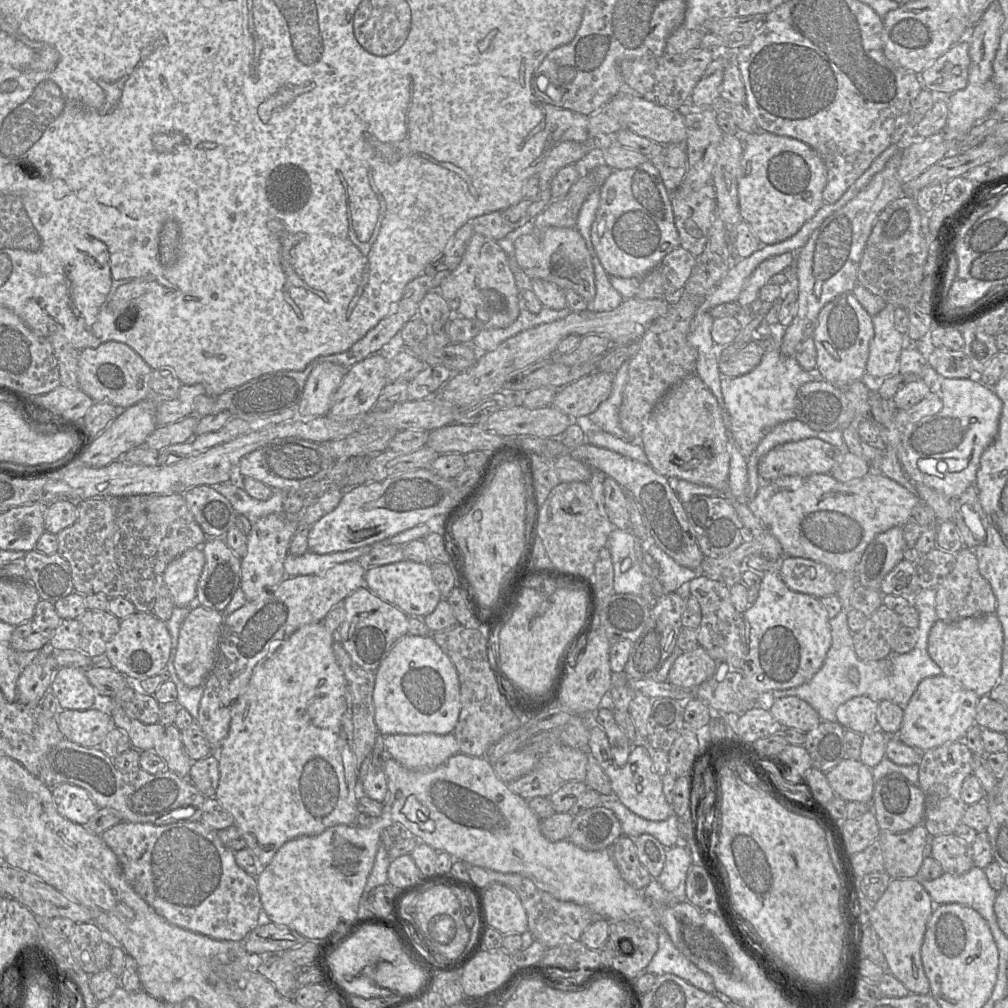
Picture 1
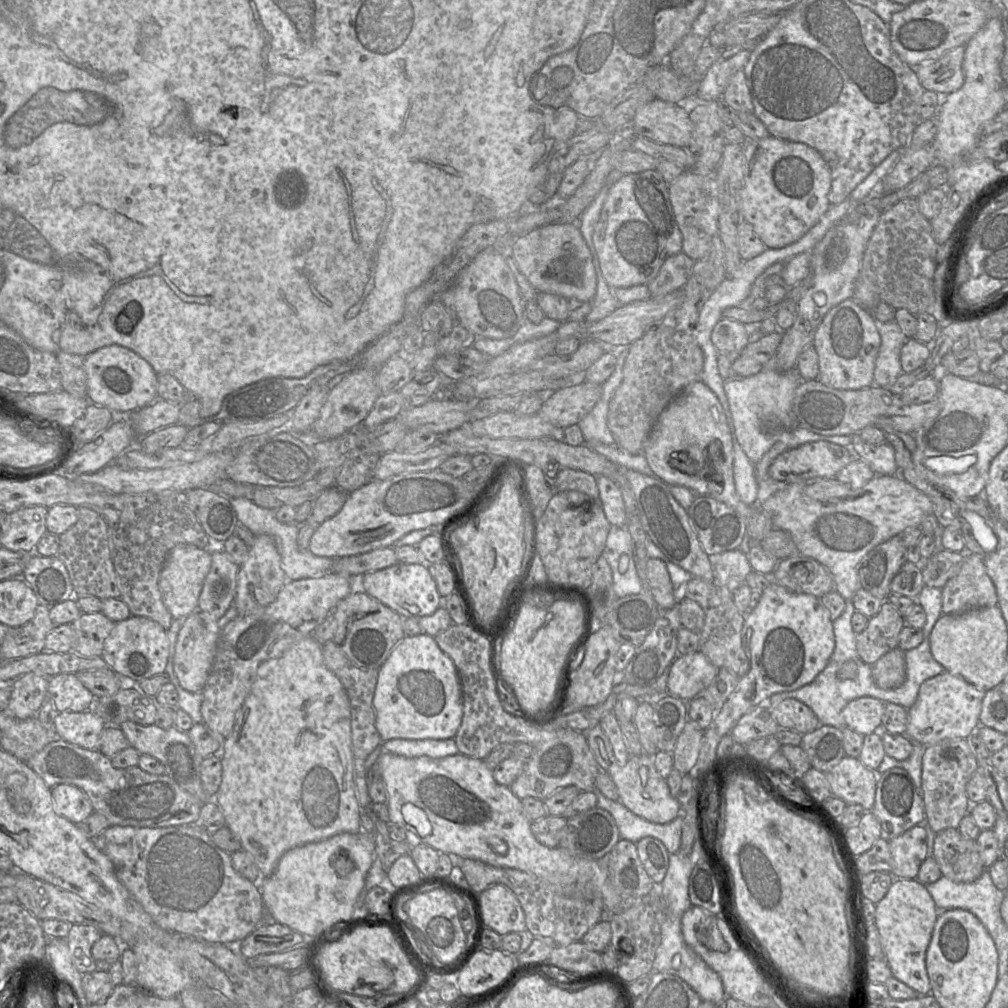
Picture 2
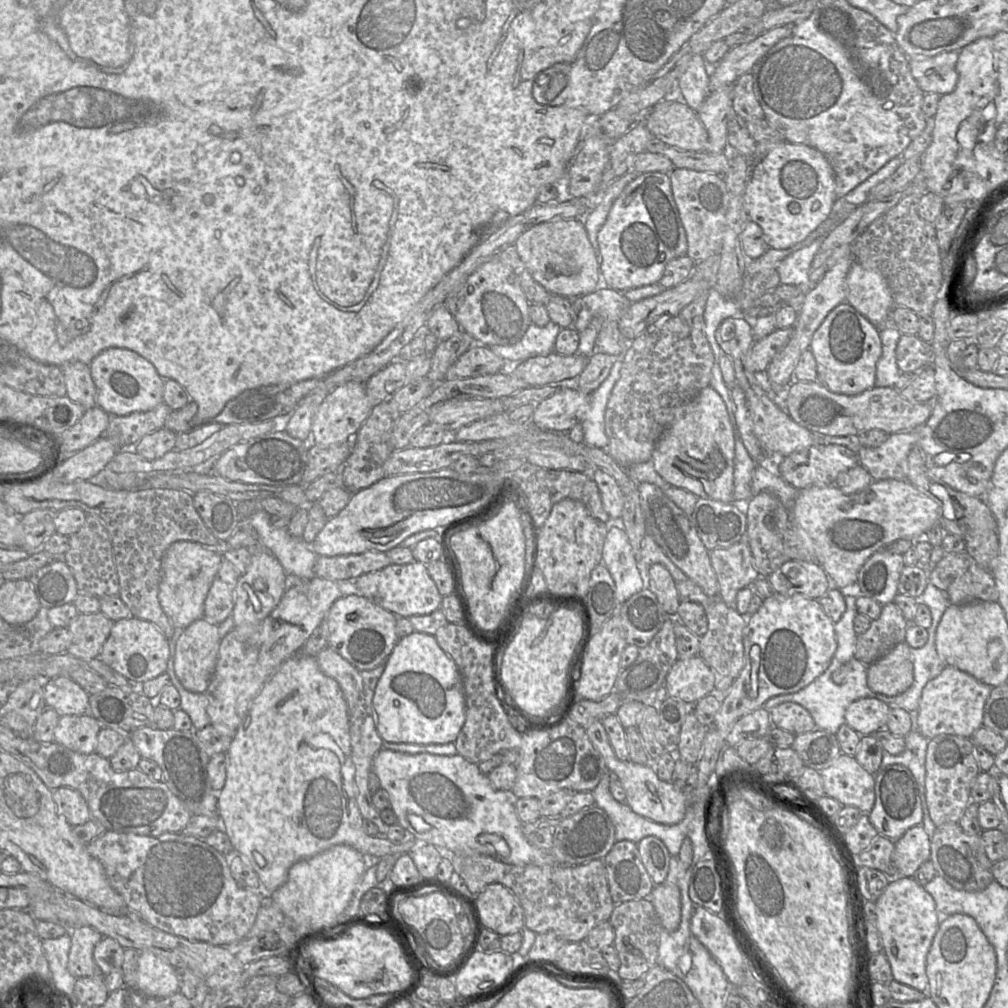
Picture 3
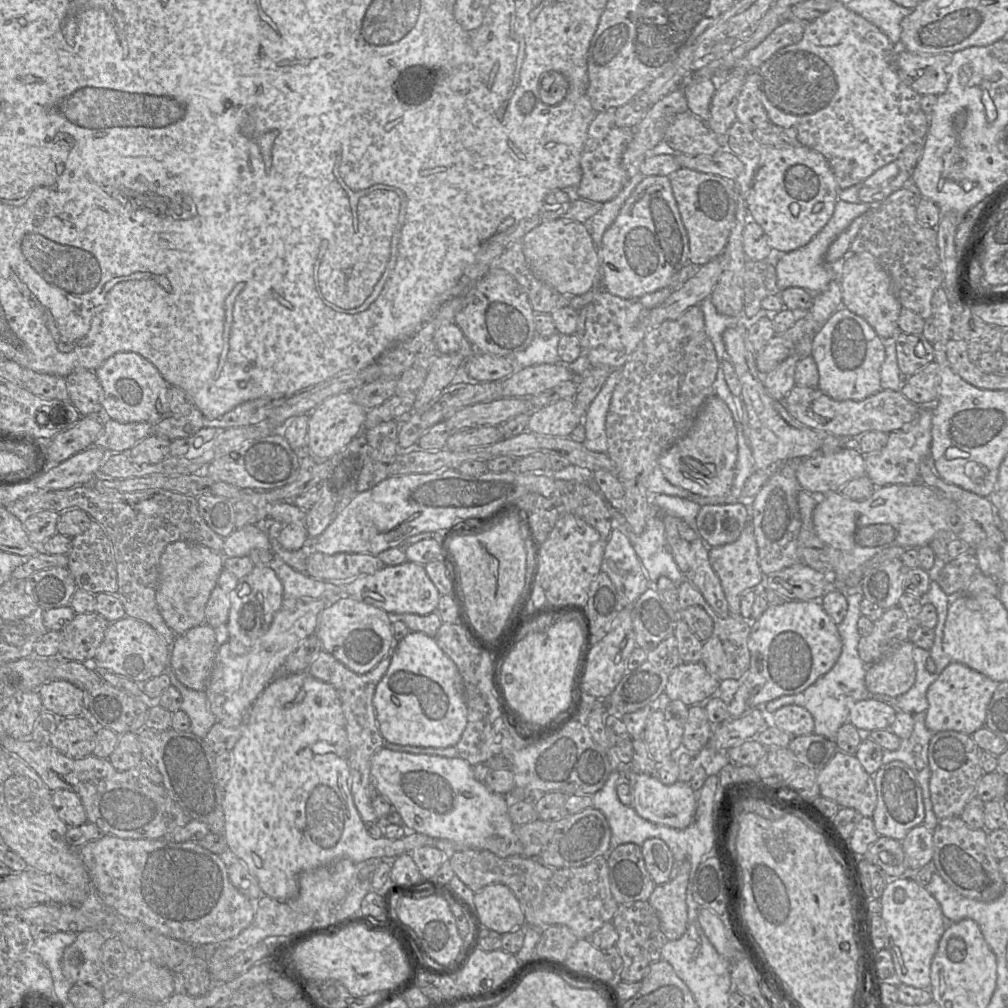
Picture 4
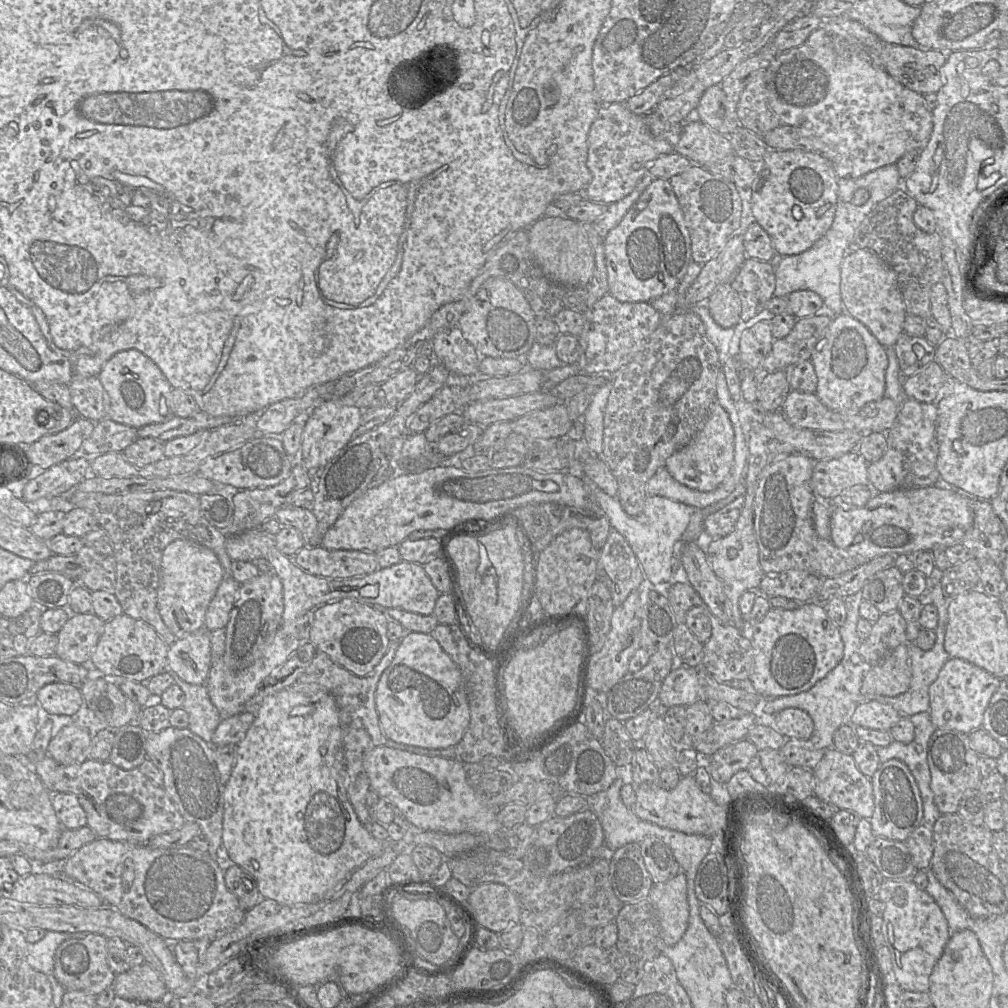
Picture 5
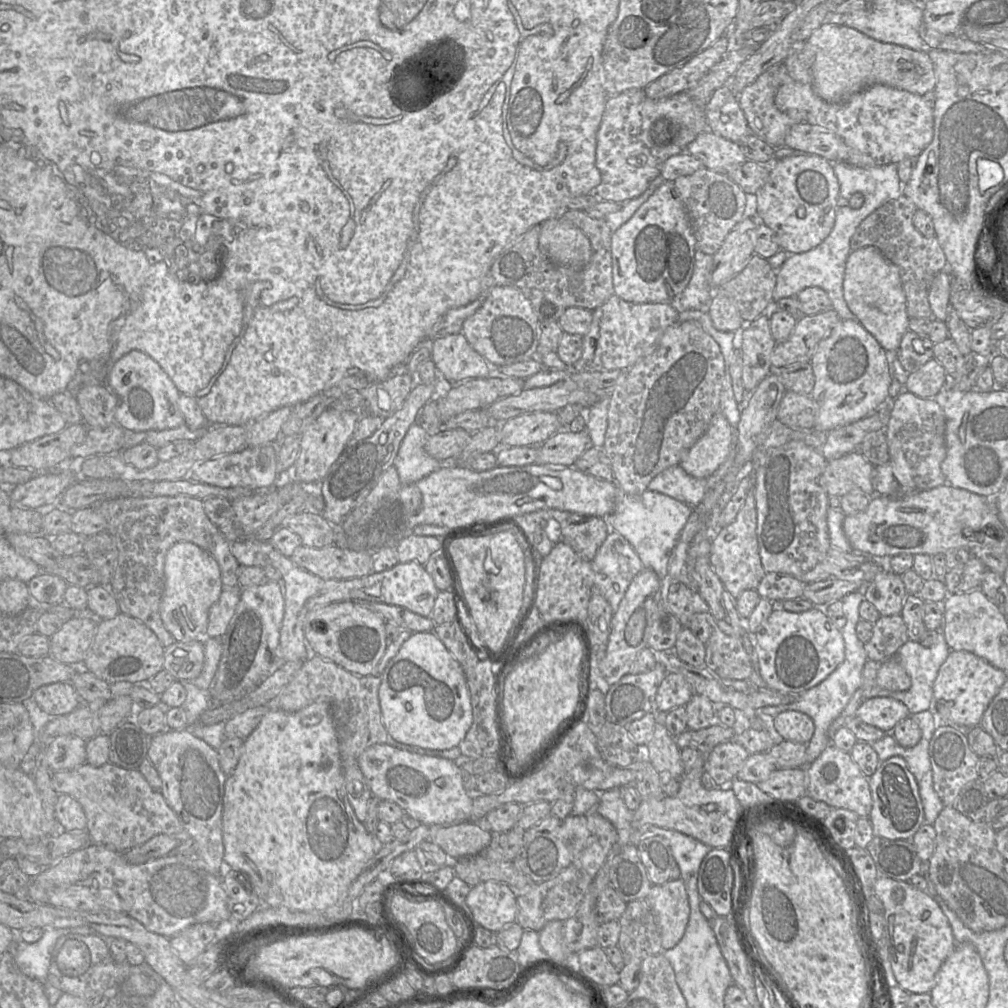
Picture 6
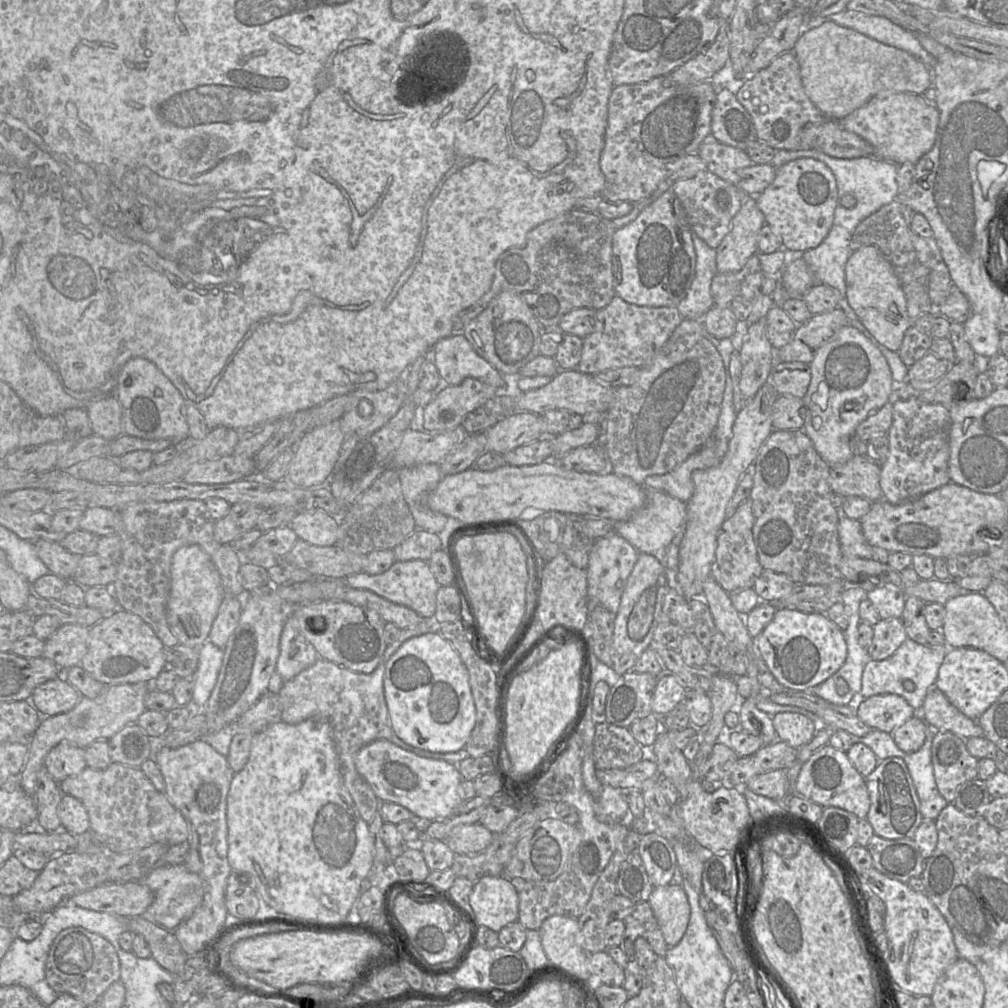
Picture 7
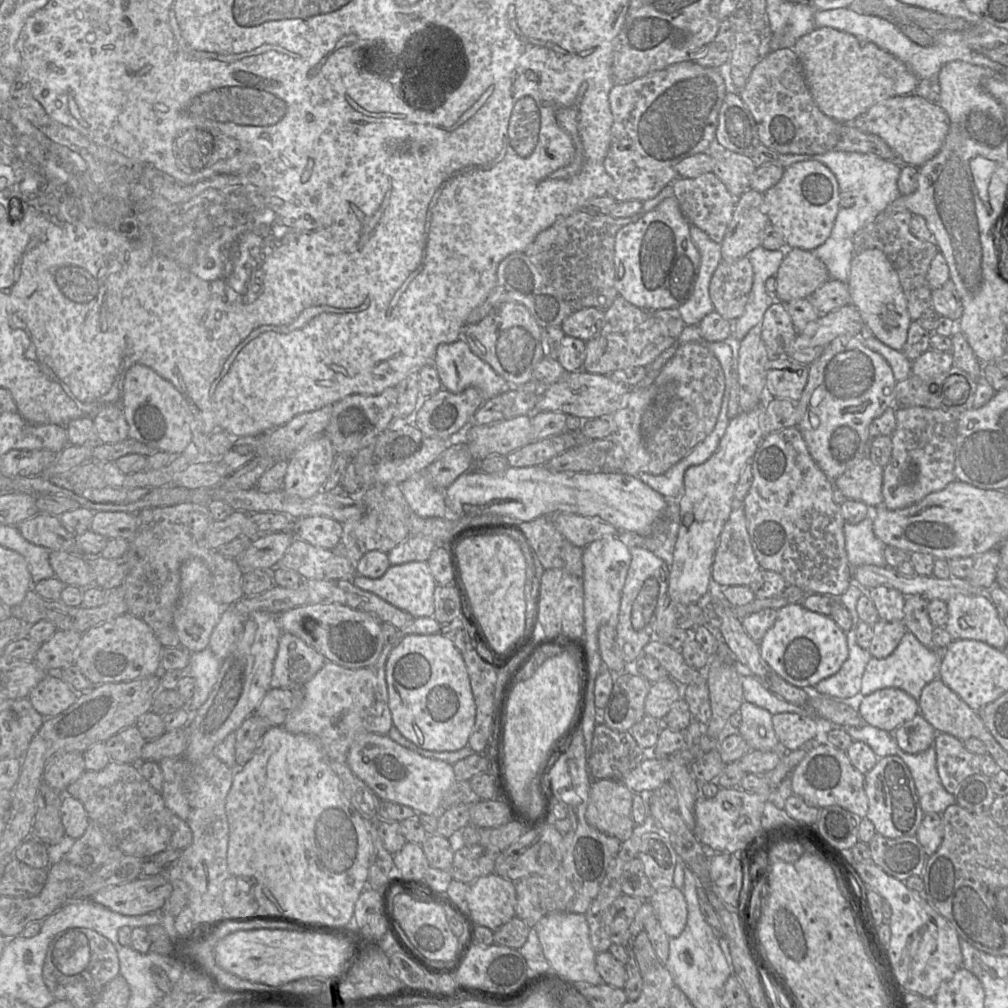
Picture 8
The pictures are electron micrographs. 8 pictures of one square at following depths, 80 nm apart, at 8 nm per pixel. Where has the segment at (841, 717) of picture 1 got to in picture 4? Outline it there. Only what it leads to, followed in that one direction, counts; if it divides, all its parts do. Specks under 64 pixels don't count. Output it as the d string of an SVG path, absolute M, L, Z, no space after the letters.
M864 699L856 702L850 709L848 722L862 733L889 729L897 710L879 700Z

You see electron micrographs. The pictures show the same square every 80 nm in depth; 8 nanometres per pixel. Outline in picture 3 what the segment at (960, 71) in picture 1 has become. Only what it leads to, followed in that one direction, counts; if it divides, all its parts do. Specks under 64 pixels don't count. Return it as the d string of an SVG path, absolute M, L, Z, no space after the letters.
M950 51L927 58L909 59L912 76L920 89L940 96L951 93L958 82L958 56L959 51Z

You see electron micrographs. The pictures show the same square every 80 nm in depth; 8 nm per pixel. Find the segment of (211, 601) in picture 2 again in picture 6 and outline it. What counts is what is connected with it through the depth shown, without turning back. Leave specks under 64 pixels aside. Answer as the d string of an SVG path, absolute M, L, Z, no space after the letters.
M225 588L217 602L209 610L207 635L211 638L222 638L235 613L243 588Z

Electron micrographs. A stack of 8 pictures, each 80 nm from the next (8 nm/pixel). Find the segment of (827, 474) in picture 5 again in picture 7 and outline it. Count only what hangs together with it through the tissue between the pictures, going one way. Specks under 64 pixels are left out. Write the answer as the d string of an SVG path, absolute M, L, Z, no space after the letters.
M860 455L830 467L828 482L834 494L842 497L862 497L870 502L882 498L881 467Z

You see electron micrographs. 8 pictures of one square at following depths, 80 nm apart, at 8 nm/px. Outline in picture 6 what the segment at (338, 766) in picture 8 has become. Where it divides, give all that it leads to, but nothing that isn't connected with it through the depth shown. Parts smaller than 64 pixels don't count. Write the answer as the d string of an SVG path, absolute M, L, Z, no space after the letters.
M401 630L399 636L388 644L372 673L367 676L355 675L333 661L311 653L299 672L278 696L266 705L261 705L268 706L270 709L279 708L286 712L299 711L314 702L325 702L330 705L340 747L345 793L355 816L363 824L367 817L368 801L372 792L360 770L358 758L366 748L375 744L388 744L397 747L383 724L378 690L387 663L397 654L402 644L412 633L414 632Z

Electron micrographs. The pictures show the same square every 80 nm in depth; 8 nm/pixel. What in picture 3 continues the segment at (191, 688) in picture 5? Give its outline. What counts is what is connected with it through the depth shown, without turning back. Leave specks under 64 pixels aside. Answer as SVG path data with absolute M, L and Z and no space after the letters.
M175 628L173 636L168 639L169 642L169 659L166 672L169 675L170 682L177 688L180 697L180 708L185 711L193 724L193 731L203 729L211 723L207 714L207 697L205 693L193 693L186 690L174 671L174 657L176 652L176 642L180 637L182 628Z

